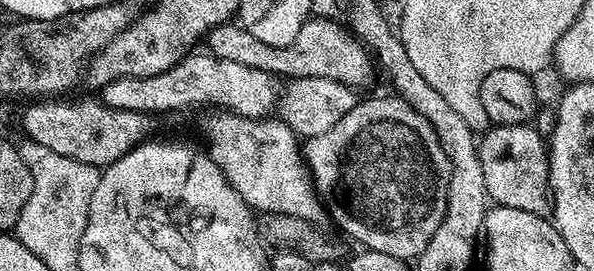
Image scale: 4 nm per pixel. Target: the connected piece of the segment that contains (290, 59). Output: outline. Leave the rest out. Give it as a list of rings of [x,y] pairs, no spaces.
[[[309,18],[300,33],[297,34],[297,38],[293,38],[293,42],[289,42],[289,46],[268,46],[267,43],[260,42],[258,38],[253,38],[250,27],[243,25],[242,28],[241,25],[235,24],[236,22],[218,24],[205,37],[206,51],[217,58],[229,58],[229,62],[241,62],[241,66],[253,66],[257,70],[265,70],[276,78],[316,76],[317,78],[333,78],[342,84],[352,86],[367,84],[371,80],[371,68],[373,72],[373,57],[367,45],[358,39],[353,31],[346,27],[343,29],[338,24],[339,22],[335,18]]]

